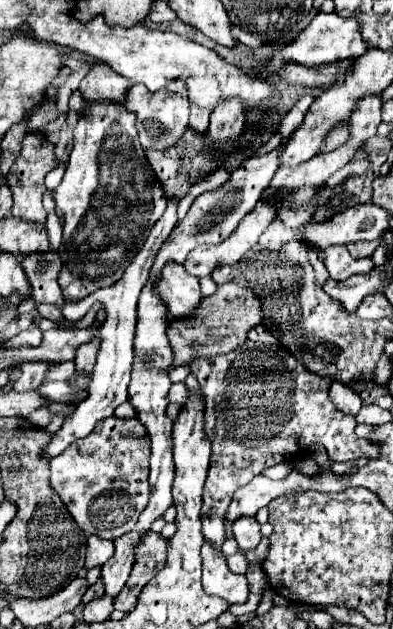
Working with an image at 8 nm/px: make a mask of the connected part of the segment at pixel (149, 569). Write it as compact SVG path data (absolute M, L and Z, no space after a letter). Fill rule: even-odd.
M146 530L146 534L142 534L142 542L138 542L138 546L134 548L134 566L130 578L120 590L122 612L134 610L138 594L146 586L146 582L150 582L150 578L154 578L154 574L158 574L158 570L162 570L162 566L166 564L166 550L168 540L162 538L158 532Z

